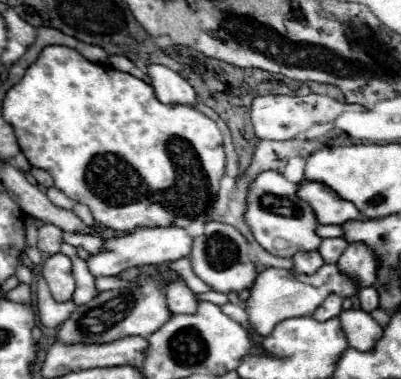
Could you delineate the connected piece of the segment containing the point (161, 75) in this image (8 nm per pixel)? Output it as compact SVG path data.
M148 65L156 97L166 105L196 105L196 91L176 71L164 65Z

